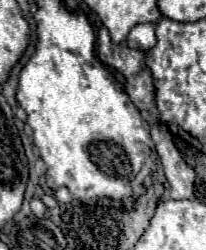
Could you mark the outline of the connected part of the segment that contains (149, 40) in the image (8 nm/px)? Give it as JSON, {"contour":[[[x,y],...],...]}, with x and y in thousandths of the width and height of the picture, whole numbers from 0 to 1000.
{"contour":[[[670,96],[650,104],[650,120],[631,120],[612,176],[631,192],[670,192],[670,200],[728,200],[757,176],[757,144],[748,144],[748,104],[738,96]]]}

